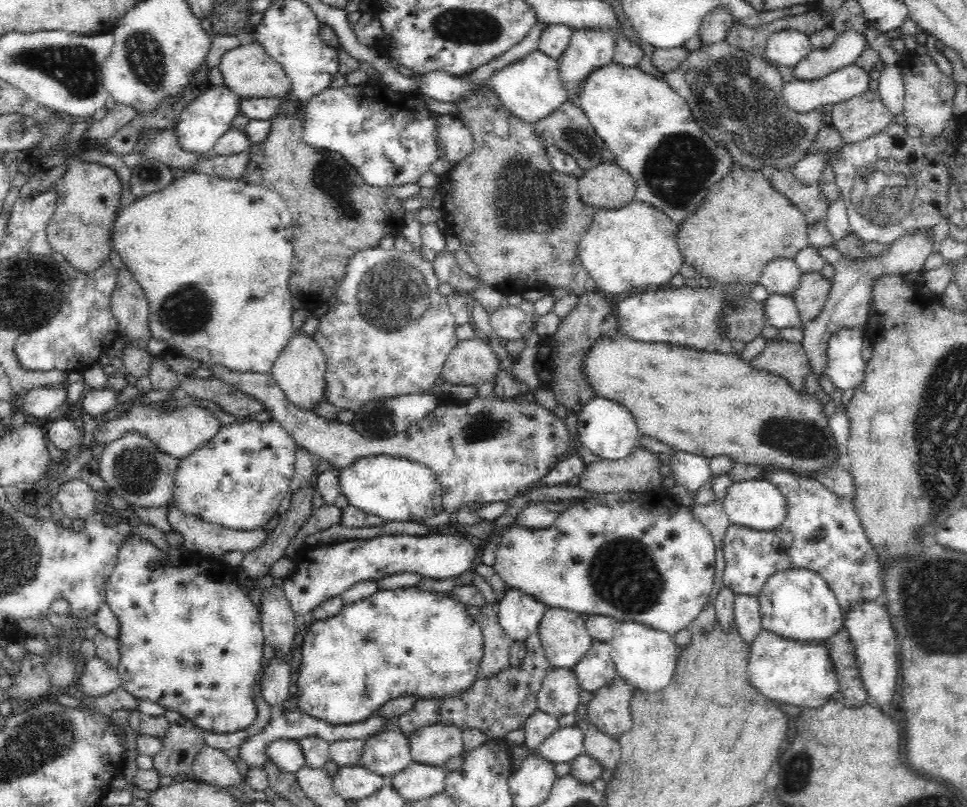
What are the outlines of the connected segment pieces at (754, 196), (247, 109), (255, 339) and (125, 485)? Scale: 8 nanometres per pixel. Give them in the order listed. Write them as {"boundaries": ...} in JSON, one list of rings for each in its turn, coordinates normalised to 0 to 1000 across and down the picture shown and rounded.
{"boundaries":[[[[763,207],[756,216],[747,219],[720,263],[703,278],[700,305],[707,325],[720,333],[721,342],[730,342],[736,349],[747,352],[782,351],[797,322],[820,321],[827,310],[837,305],[834,285],[836,276],[832,270],[832,265],[814,243],[804,238],[798,226],[792,223],[786,212]]],[[[387,102],[372,107],[358,103],[352,109],[341,107],[333,110],[321,124],[292,123],[249,123],[250,143],[261,149],[280,149],[283,146],[308,146],[313,154],[312,173],[327,187],[343,187],[352,197],[367,208],[370,217],[383,232],[408,234],[415,229],[430,228],[441,213],[445,213],[447,201],[459,192],[459,177],[455,173],[455,147],[451,139],[443,136],[437,116],[412,114],[400,107],[387,107]]],[[[193,213],[190,219],[181,222],[173,233],[143,248],[122,264],[115,295],[122,317],[146,353],[153,371],[155,401],[152,406],[155,408],[156,419],[166,421],[174,429],[165,442],[176,445],[191,441],[212,451],[226,451],[242,461],[279,462],[289,436],[292,436],[304,411],[302,408],[304,382],[299,358],[304,321],[304,305],[302,305],[304,285],[302,285],[302,268],[290,240],[277,232],[259,229],[250,223],[236,223],[223,216],[217,218],[212,214]]],[[[134,535],[114,546],[103,563],[101,587],[110,602],[131,626],[147,629],[171,629],[177,621],[181,581],[185,570],[164,560],[156,545]]]]}

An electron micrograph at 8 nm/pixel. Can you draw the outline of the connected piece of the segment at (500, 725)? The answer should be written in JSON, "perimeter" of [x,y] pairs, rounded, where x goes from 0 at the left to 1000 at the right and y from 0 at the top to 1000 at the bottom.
{"perimeter":[[[552,783],[543,793],[545,813],[534,825],[525,824],[507,839],[494,838],[486,853],[476,860],[459,865],[436,865],[412,888],[408,895],[418,910],[424,910],[441,898],[463,893],[474,902],[494,903],[504,910],[506,919],[521,918],[523,910],[540,903],[544,892],[556,879],[555,861],[565,835],[571,829],[563,812],[557,786]]]}

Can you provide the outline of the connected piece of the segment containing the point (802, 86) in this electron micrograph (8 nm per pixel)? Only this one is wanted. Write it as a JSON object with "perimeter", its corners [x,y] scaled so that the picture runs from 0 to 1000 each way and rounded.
{"perimeter":[[[881,78],[844,99],[821,98],[811,108],[811,124],[825,139],[832,140],[854,129],[867,129],[903,108],[898,88]]]}

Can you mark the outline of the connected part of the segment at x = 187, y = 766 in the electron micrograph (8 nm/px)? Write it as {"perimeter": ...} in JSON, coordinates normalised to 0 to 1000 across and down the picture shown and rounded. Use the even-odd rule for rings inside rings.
{"perimeter":[[[198,897],[174,898],[165,928],[158,937],[158,952],[166,962],[196,960],[201,938],[211,922],[211,916]]]}

